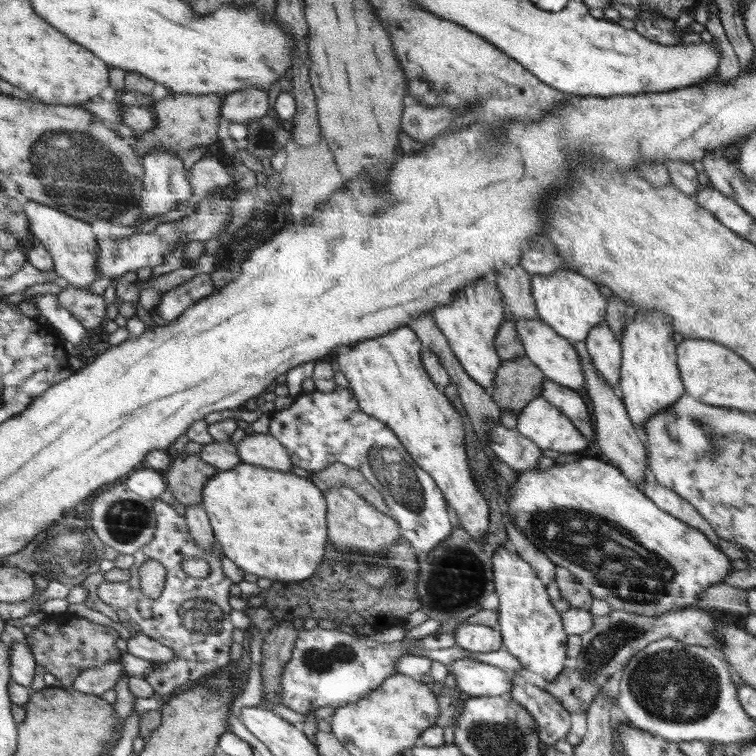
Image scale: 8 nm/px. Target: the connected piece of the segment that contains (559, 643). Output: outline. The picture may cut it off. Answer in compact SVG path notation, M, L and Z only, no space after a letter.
M499 546L493 554L493 573L498 595L494 604L499 615L496 629L501 634L502 647L526 670L551 681L564 670L566 638L570 634L562 628L563 621L549 598L548 586L537 576L528 561L518 553L510 553L503 546Z

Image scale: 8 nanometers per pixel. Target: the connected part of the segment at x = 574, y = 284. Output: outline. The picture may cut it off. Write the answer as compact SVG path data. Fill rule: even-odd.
M560 269L551 275L532 276L533 299L536 301L538 316L549 324L559 335L576 343L588 338L589 332L605 320L608 300L598 290L598 284L581 273Z

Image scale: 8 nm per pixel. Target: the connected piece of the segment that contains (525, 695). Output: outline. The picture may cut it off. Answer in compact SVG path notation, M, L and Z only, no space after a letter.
M514 673L509 694L534 718L537 733L546 746L553 746L564 740L571 730L571 716L564 705L542 686L532 685L524 676Z

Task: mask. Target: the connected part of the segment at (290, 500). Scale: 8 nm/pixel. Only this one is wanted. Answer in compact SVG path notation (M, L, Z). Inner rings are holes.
M240 463L230 470L219 471L205 484L201 505L207 512L219 549L234 564L257 577L296 582L316 574L327 548L324 495L323 490L316 488L310 479L291 471Z

